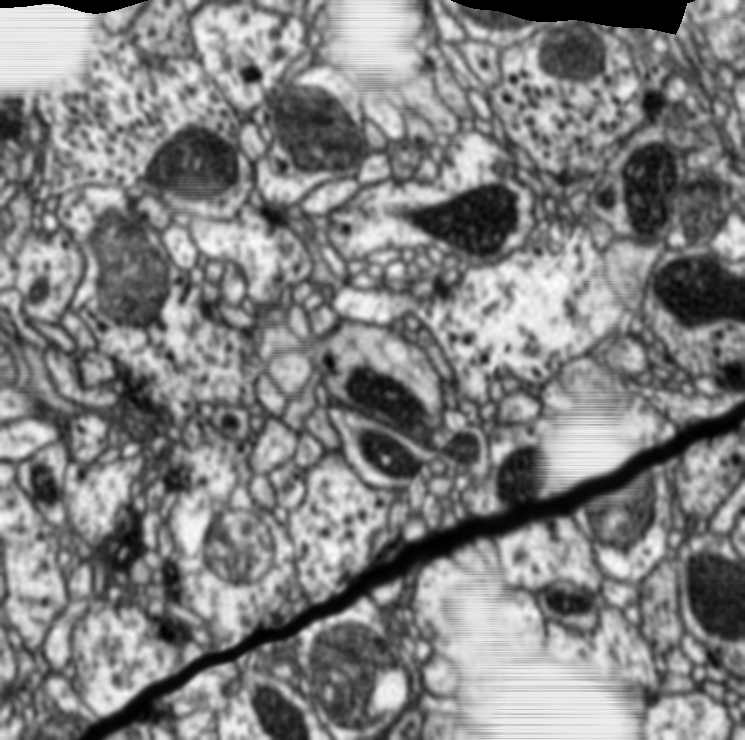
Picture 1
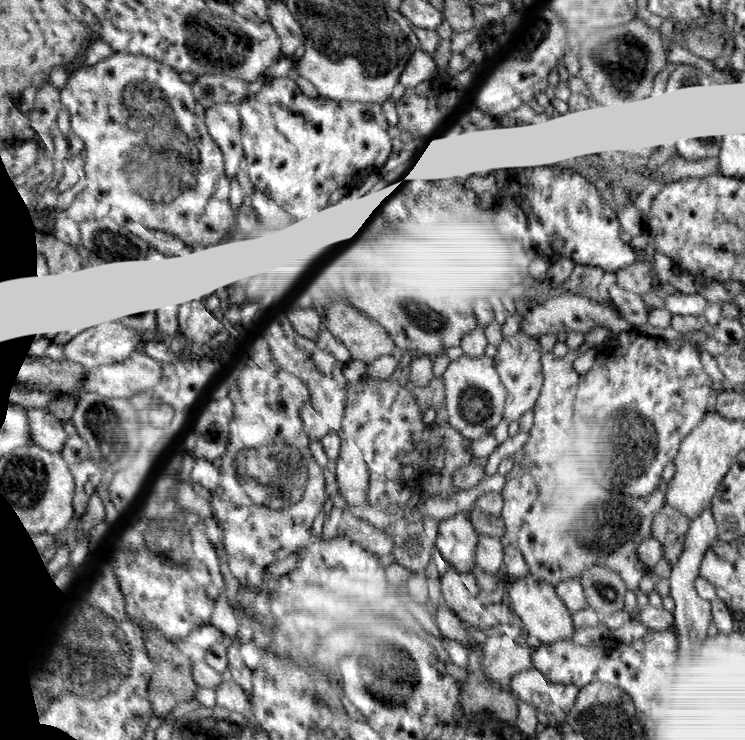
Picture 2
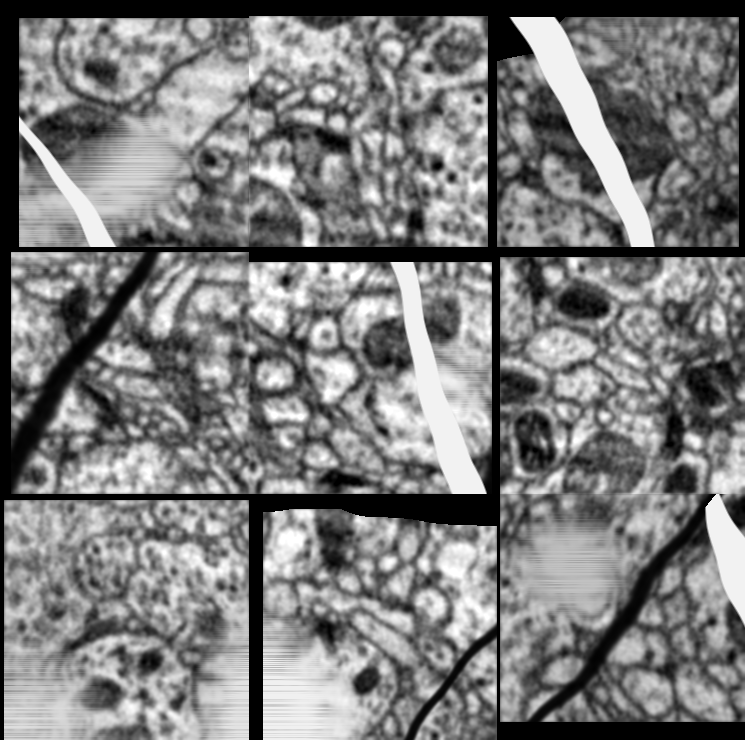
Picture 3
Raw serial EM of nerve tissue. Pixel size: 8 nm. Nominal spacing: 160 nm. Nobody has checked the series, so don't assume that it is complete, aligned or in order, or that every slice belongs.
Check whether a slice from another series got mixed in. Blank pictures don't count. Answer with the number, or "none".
none

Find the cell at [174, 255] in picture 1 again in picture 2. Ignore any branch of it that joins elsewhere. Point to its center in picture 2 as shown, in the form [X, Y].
[224, 120]

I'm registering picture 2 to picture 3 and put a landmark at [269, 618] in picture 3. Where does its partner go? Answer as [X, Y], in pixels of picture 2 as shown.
[477, 7]

